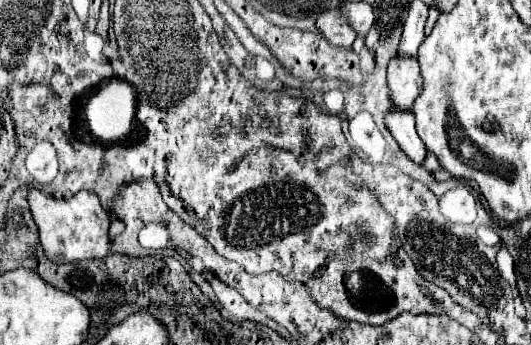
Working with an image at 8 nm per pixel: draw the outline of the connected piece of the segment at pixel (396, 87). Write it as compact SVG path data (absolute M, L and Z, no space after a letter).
M396 54L388 62L388 88L392 102L400 108L412 108L414 98L420 94L422 78L418 70L418 60L414 56Z

